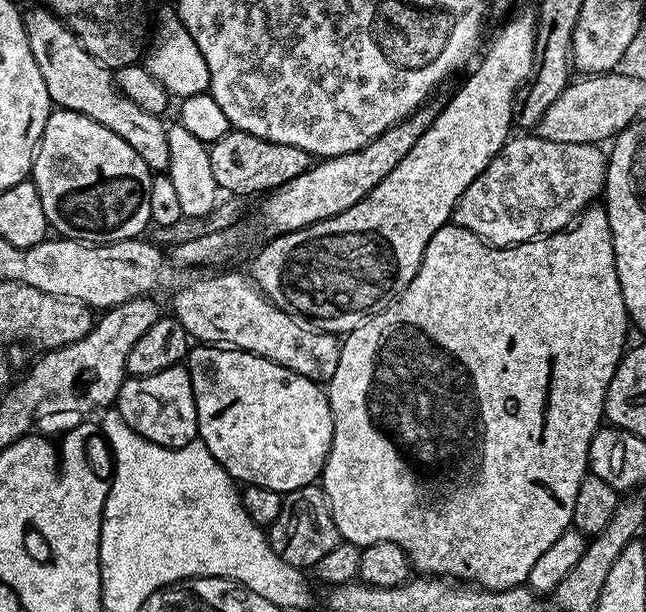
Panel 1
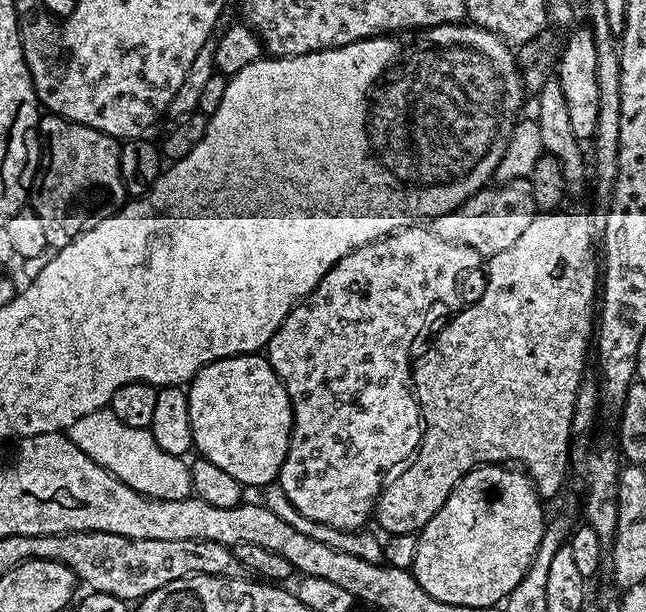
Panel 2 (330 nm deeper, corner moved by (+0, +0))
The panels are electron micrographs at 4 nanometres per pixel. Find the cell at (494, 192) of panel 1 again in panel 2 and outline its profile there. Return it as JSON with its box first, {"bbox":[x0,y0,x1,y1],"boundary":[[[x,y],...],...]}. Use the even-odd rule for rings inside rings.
{"bbox":[434,178,537,258],"boundary":[[[525,178],[523,180],[510,180],[499,186],[501,188],[495,188],[495,186],[483,188],[481,192],[475,192],[470,199],[462,202],[462,206],[435,217],[434,231],[438,234],[438,238],[446,238],[446,242],[474,246],[474,250],[478,250],[478,254],[482,258],[499,254],[502,250],[507,250],[514,245],[514,242],[517,242],[518,238],[525,233],[526,226],[529,226],[531,220],[537,216],[532,182],[531,179]]]}

